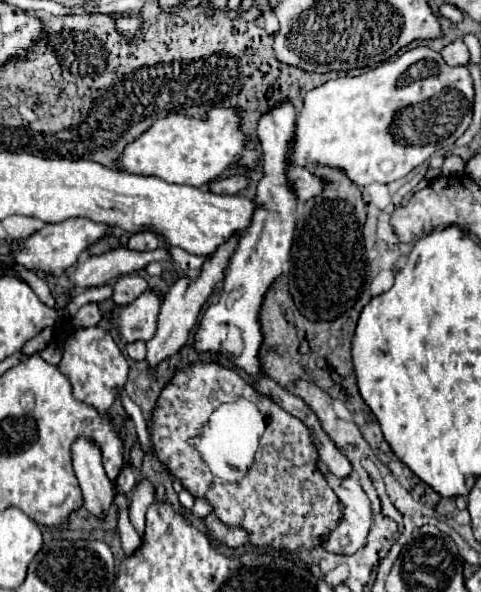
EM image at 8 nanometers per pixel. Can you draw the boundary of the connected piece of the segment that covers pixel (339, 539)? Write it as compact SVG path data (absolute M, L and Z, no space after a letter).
M326 472L330 488L344 504L342 520L338 528L326 538L322 544L324 550L332 554L354 554L362 546L366 546L366 538L372 526L372 504L366 492L360 486L358 476L350 476L346 480L338 480L332 472Z

